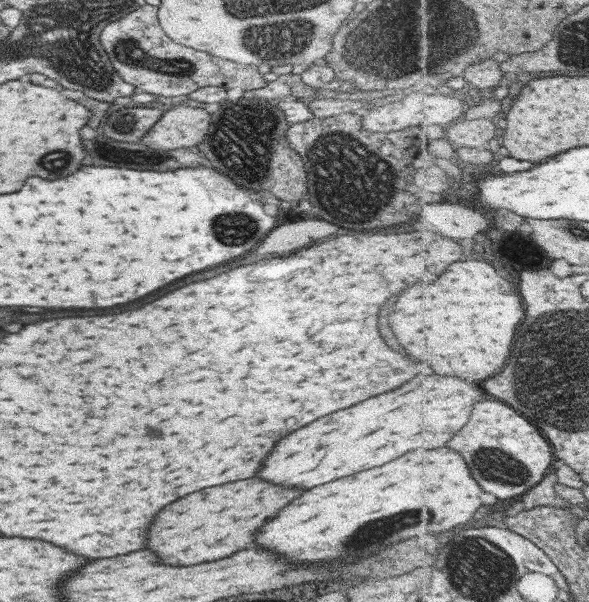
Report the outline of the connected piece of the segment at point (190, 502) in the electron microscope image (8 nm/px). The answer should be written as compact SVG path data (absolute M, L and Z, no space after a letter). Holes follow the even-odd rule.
M259 478L191 492L159 510L159 516L155 516L147 530L147 550L157 552L163 564L199 564L225 558L251 544L263 522L275 516L299 494L301 490L297 488L269 484ZM211 536L217 536L217 542L211 542Z

